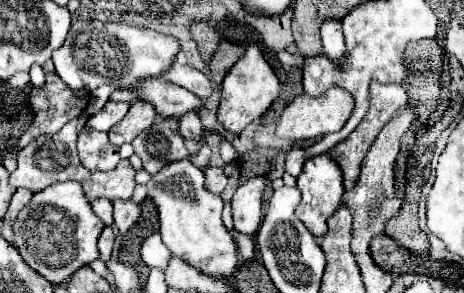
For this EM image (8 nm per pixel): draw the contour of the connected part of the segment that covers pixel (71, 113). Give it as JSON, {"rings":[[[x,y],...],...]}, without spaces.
{"rings":[[[57,72],[47,74],[47,82],[41,88],[29,92],[29,104],[35,114],[31,126],[19,138],[19,148],[25,148],[39,134],[55,134],[69,120],[77,118],[89,102],[87,90],[71,90]]]}

